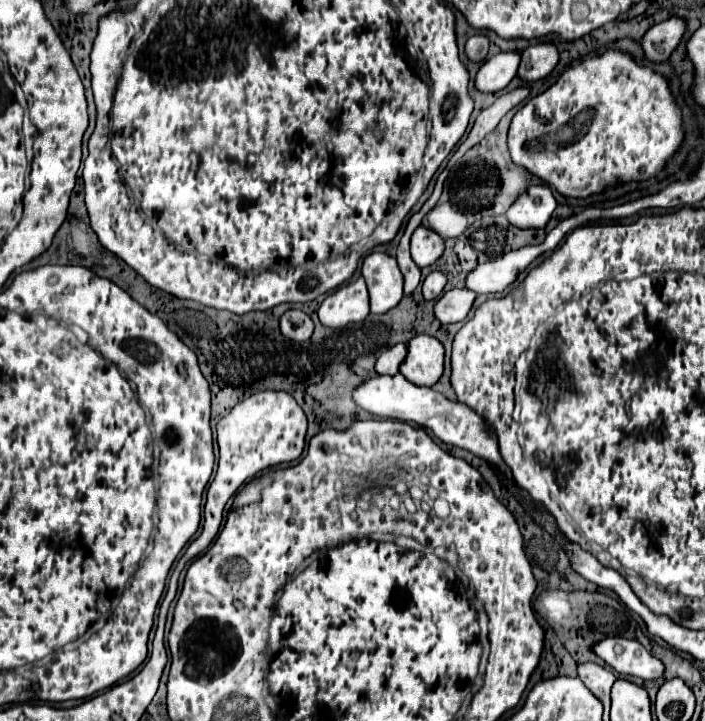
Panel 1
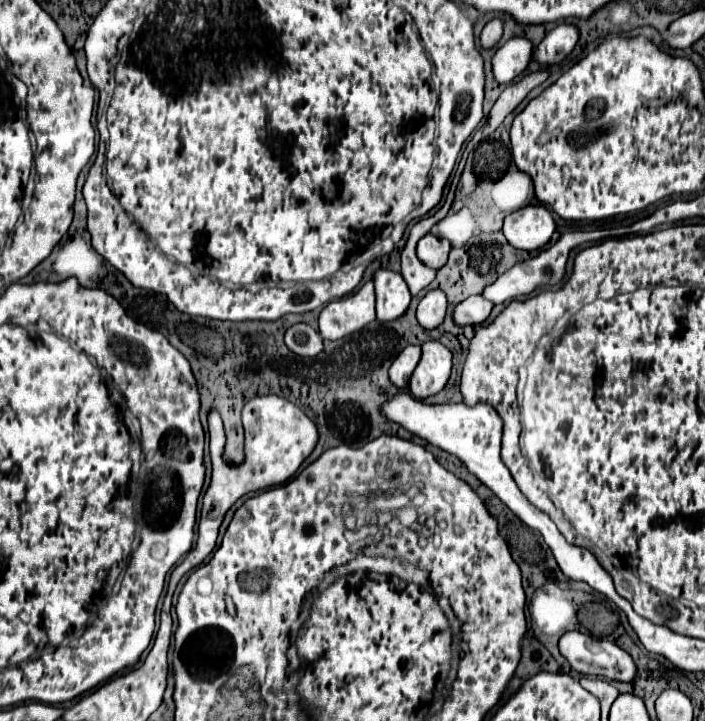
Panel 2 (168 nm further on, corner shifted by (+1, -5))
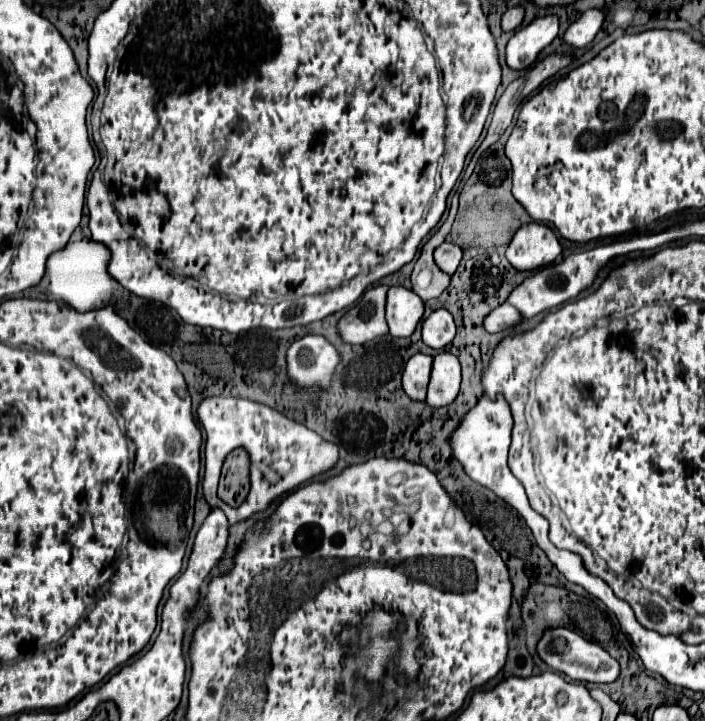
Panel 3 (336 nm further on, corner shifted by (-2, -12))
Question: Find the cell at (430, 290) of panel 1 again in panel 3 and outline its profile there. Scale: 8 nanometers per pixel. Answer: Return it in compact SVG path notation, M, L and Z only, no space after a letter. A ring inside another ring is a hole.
M437 308L433 310L421 326L421 334L423 334L423 342L431 348L445 348L453 338L455 338L455 322L449 310L445 308Z

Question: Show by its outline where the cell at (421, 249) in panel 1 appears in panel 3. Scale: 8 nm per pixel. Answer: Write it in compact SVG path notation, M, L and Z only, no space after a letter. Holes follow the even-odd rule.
M443 242L441 246L435 248L435 262L447 274L453 274L457 270L461 256L463 256L463 250L451 242Z

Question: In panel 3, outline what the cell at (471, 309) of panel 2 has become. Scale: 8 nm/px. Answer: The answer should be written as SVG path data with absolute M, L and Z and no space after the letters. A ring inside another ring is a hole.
M499 304L497 308L493 308L485 320L483 320L483 328L487 332L501 332L507 326L513 326L521 320L521 314L517 312L517 308L513 308L511 304Z

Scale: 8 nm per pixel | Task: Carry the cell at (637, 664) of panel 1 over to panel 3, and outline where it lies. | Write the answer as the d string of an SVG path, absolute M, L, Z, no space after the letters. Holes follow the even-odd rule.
M553 628L553 630L545 632L545 636L537 644L537 652L553 670L563 672L577 682L595 682L595 684L615 682L621 672L619 662L607 650L603 650L599 644L589 642L583 636L579 636L567 628Z

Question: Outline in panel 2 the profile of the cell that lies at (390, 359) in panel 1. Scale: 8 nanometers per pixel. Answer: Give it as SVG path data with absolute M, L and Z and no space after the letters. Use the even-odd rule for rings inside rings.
M406 347L390 367L390 379L396 387L408 387L408 381L420 361L420 347Z

